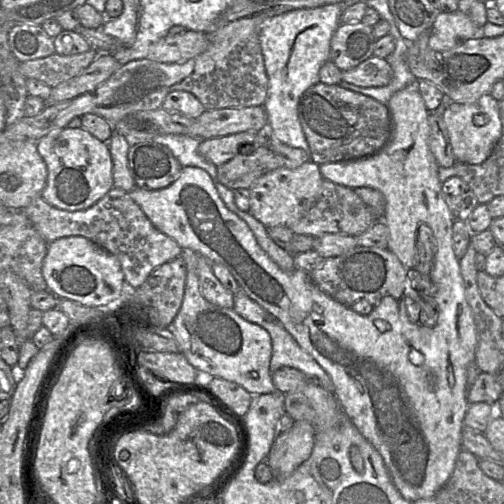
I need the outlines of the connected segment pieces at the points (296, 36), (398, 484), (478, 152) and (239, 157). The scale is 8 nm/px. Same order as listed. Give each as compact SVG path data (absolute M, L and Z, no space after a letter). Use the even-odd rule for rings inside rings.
M345 1L316 8L295 9L265 19L260 27L259 42L268 76L267 95L262 106L267 114L270 137L302 149L309 155L309 145L298 117L298 103L308 88L320 82L320 68L330 59L331 38L348 6Z
M417 81L416 83L409 84L405 88L395 92L391 96L386 106L389 109L391 116L391 133L388 142L380 151L360 159L324 163L319 165L319 171L322 178L325 180L329 180L333 183L352 189L358 187L373 188L380 191L384 196L386 203L385 211L382 219L378 220L382 220L389 230L387 249L394 253L407 269L415 272L415 276L417 276L416 281L419 282L419 287L417 286L417 290L420 291L421 295L424 295L430 299L430 301L428 301L421 296L420 300L422 301L422 304L426 305L428 302L431 302L431 308L428 308L427 313L426 311L424 313L419 311L417 316L418 323L413 323L410 321L405 307L405 300L403 298L396 299L392 296L385 296L376 306L373 307L373 310L369 315L360 315L353 311L351 307L339 303L322 292L311 280L310 273L297 268L294 268L291 271L285 271L281 269L259 246L253 232L248 227L248 225L226 207L225 203L220 198L211 177L205 170L201 168L191 166L182 167L178 178L168 187L159 190L147 190L135 187L132 191L129 192L129 195L139 205L151 223L159 231L174 239L182 249L191 249L205 257L210 263L224 265L233 275L245 294L250 299L258 303L273 318L278 320L293 336L300 347L318 362L318 364L326 371L332 381L333 392L344 415L346 415L351 420L360 433L381 454L384 464L390 474L391 480L400 494L406 500L415 502L417 500L428 499L436 495L440 489L444 487L454 471L456 459L460 450L462 449L461 438L462 430L464 428L464 417L469 406L467 401L467 369L470 363L475 362L478 340L473 312L466 300L464 281L460 272L460 260L455 256L453 250L452 226L454 220L442 193L442 184L438 178L439 166L437 165L437 162L429 148L430 127L428 117L430 112L425 106L424 100L417 85ZM422 269L426 269L428 276L425 276L421 273Z
M484 94L473 103L453 102L442 114L456 161L481 164L492 153L501 137L500 105L490 94Z
M260 146L251 154L238 153L231 160L217 167L217 178L232 190L249 189L262 175L283 167L284 162L268 147Z

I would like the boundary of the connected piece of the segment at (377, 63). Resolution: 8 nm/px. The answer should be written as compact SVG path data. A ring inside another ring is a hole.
M371 56L351 70L342 71L342 80L360 87L382 87L393 78L389 63L376 56Z

